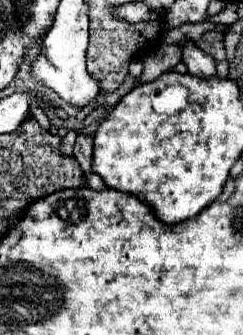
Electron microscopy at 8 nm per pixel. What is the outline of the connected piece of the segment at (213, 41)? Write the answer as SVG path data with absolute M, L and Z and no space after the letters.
M217 25L215 30L203 34L203 38L197 42L197 46L207 52L209 56L213 56L216 62L223 61L226 59L226 51L224 48L224 27L222 25Z

